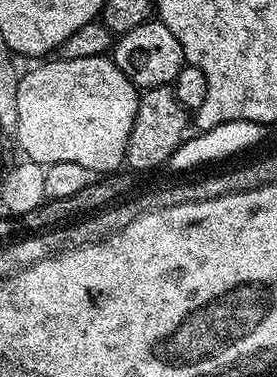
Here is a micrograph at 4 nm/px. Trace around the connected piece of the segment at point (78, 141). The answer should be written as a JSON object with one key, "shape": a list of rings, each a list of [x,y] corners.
{"shape":[[[97,56],[96,58],[72,58],[71,60],[63,60],[61,58],[55,58],[55,60],[47,59],[45,62],[47,64],[42,64],[39,66],[39,68],[34,68],[31,70],[31,72],[24,71],[21,73],[20,79],[18,81],[18,89],[16,90],[16,101],[17,101],[17,117],[19,119],[18,122],[18,137],[17,137],[17,147],[22,147],[22,156],[25,157],[25,159],[28,159],[32,161],[34,164],[40,164],[40,165],[48,165],[48,164],[55,164],[56,162],[77,162],[79,166],[88,166],[88,170],[92,170],[96,174],[109,174],[113,173],[115,170],[121,169],[123,167],[124,161],[126,159],[126,147],[128,146],[128,138],[130,137],[130,134],[132,132],[132,122],[136,118],[136,110],[138,109],[138,98],[140,95],[139,89],[135,88],[134,83],[129,80],[128,77],[123,74],[122,71],[114,64],[113,59],[107,58],[106,56]]]}

